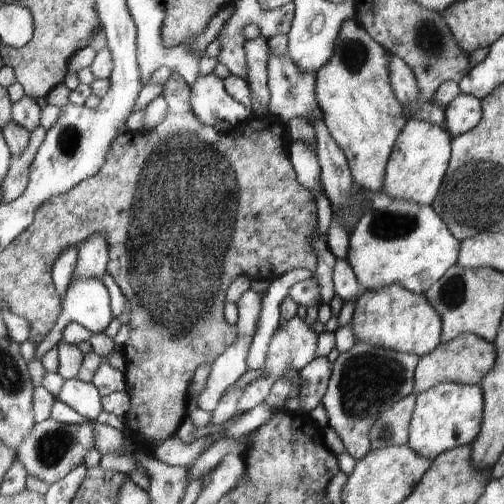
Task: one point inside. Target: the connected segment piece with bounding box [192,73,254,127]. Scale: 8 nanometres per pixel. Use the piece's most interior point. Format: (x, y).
(211, 102)

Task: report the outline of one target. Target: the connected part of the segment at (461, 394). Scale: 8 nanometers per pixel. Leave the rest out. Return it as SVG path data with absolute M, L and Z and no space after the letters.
M441 383L416 395L407 443L428 459L448 450L470 445L481 430L484 394L479 385Z

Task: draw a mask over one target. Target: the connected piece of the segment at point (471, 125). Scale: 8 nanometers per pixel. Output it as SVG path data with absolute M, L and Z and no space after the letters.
M461 93L446 107L445 130L453 138L473 130L482 120L481 101Z

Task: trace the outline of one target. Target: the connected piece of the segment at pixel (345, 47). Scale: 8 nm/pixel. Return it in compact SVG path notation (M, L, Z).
M354 18L347 19L334 42L332 58L316 74L323 122L345 155L354 184L370 195L379 193L394 144L409 119L391 86L389 54Z

